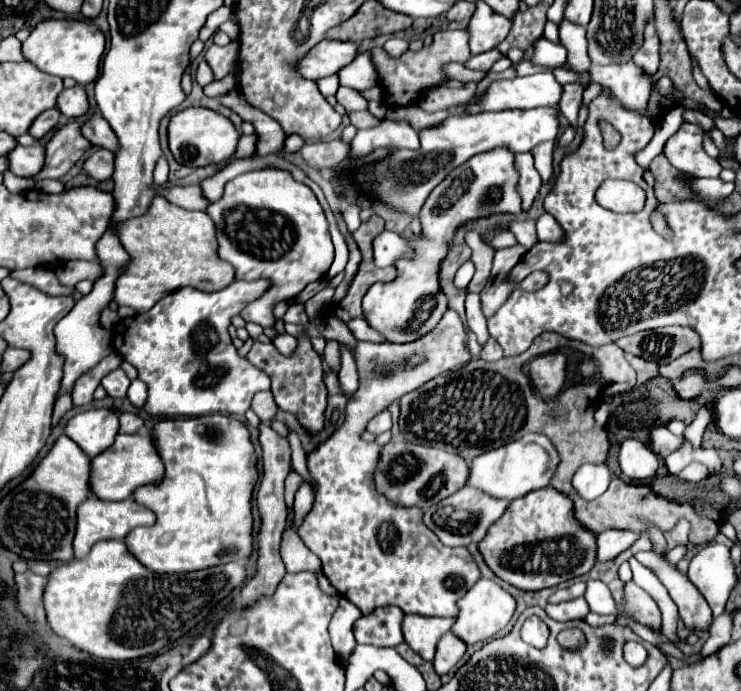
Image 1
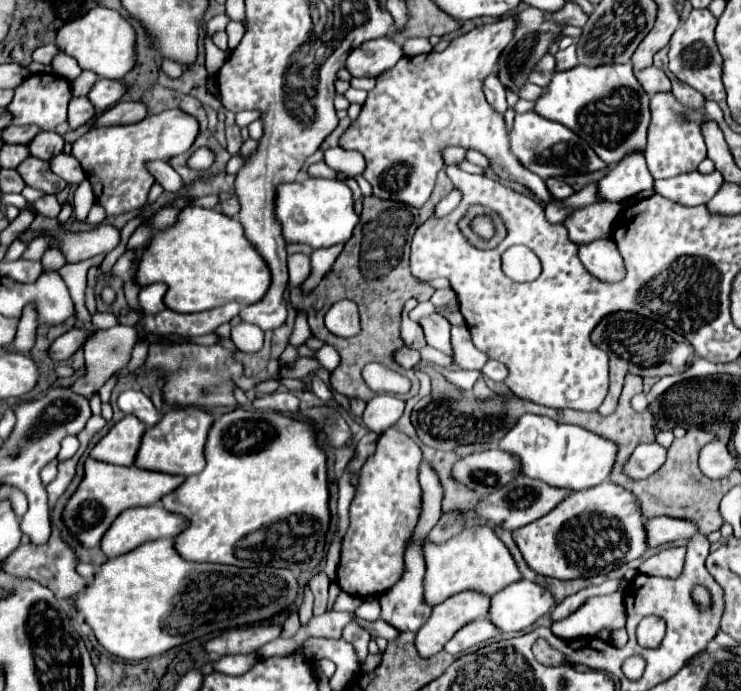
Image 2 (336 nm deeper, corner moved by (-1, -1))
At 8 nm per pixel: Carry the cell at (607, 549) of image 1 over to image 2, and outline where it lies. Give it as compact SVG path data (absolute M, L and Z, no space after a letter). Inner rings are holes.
M656 516L650 518L646 524L648 532L648 546L656 548L674 540L690 538L698 532L698 526L690 520L680 520L680 518L670 518L670 516Z

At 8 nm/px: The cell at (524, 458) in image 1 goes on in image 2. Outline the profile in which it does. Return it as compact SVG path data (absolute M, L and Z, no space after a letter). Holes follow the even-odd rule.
M524 414L516 426L500 440L502 450L516 454L522 460L522 474L540 478L556 488L586 490L610 478L618 446L606 436L594 434L582 426L558 424L552 418Z

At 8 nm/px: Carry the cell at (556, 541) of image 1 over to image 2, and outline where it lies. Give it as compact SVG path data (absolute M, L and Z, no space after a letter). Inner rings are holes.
M614 482L574 492L548 516L514 530L514 540L534 572L558 580L608 574L614 568L640 558L648 548L646 518L638 498Z

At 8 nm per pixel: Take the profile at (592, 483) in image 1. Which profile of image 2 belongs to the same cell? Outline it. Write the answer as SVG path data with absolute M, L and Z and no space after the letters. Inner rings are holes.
M652 442L652 444L640 444L630 460L626 462L626 474L632 478L648 478L656 470L660 470L666 462L666 448Z

